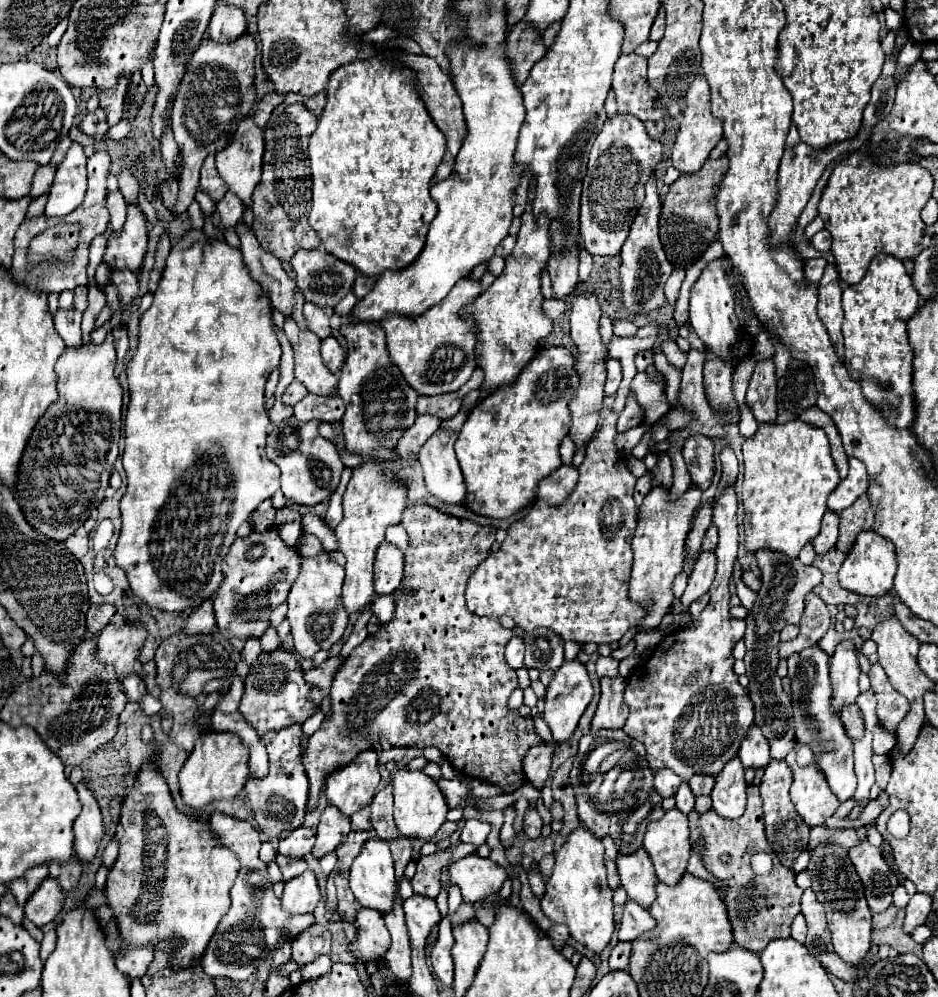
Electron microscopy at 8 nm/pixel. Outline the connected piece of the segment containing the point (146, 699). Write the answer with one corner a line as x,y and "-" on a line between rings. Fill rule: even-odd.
147,693
142,699
140,699
138,703
140,704
141,709
147,715
156,714
162,709
161,702
149,693

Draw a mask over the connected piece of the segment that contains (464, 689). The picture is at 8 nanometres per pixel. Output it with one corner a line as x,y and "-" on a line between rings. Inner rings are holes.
409,504
403,510
401,524
405,526
405,530
409,534
409,548
405,552
405,576
403,576
401,586
415,588
415,594
413,596
407,596
407,594
399,594
397,596
393,618
387,624
381,624
381,628
375,634
369,634
365,638
365,642
359,644
349,654
345,666
337,672
337,676
333,680
333,688
331,688
333,708
331,708
331,714
321,724
321,728
309,738
307,752
303,756
303,766
305,766
305,772
309,776
309,808
313,808
317,804
321,786
323,786
325,778
329,776
329,772
333,772
339,766
347,764
347,760
351,762
359,752
371,748
371,744
375,744
379,740
389,740
393,746
399,746
399,748
427,748
427,746
435,746
451,762
451,766
455,766
455,770
459,774
473,776
473,778
479,778
479,780
485,780
485,782
491,782
491,784
497,784
497,786
515,786
515,784
519,784
523,780
523,764
521,764
523,756
527,754
527,750
531,746
535,746
535,744
541,742
541,738
533,730
533,718
523,718
519,712
509,712
509,708
507,708
507,700
509,700
511,692
517,688
517,674
515,674
515,670
511,670
507,666
507,662
503,658
505,646
513,638
513,630
503,628
499,624
499,618
481,618
481,616
475,616
465,606
465,586
467,586
467,580
473,574
473,570
477,568
477,564
481,564
489,556
491,546
495,542
495,528
491,528
491,526
479,526
475,522
455,518
451,514
445,514
445,512
429,506
429,504

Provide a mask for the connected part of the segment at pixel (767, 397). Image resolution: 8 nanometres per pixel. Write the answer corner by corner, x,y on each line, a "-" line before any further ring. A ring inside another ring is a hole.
771,360
757,362
747,388
747,398
757,424
773,424
777,418
777,376

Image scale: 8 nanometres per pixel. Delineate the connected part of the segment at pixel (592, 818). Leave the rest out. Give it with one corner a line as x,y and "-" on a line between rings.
601,730
597,732
595,736
593,734
587,734
579,740
579,754
573,762
573,768
571,768
571,788
575,792
575,798
577,798
577,806
579,806
579,820
597,836
597,838
603,838
603,836
611,836
615,846
619,848
619,854
631,854
635,850
639,850
643,846
643,834
645,834
645,828
647,824
653,820
659,820
665,810
661,808
661,796
655,792
653,788
653,774
647,770
645,774
635,774
635,780
633,784
627,788
627,794
625,798
609,798
607,804
601,804
599,802
599,778
597,774
601,776
599,772
599,764
597,768
595,766
589,766
587,764
587,758
591,758
595,754
595,750
599,746
603,746
605,740
617,740
617,742
623,742
625,746
631,746
633,740
629,736
625,736
621,730

